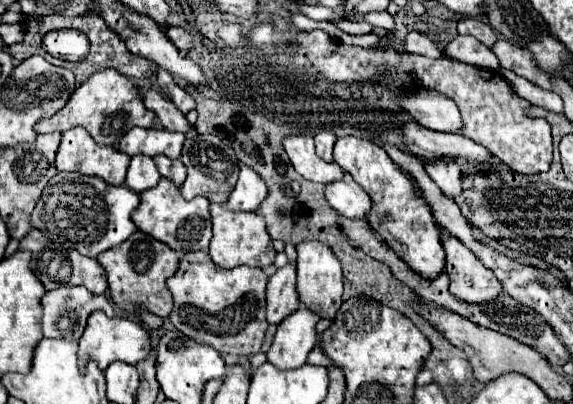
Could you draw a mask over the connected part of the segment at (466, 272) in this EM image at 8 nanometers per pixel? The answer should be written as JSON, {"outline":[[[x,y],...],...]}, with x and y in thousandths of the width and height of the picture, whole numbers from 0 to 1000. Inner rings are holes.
{"outline":[[[771,577],[771,606],[778,621],[778,676],[785,686],[785,725],[806,745],[834,750],[859,745],[876,725],[876,705],[866,681],[838,651],[838,641],[806,606],[792,582]]]}

